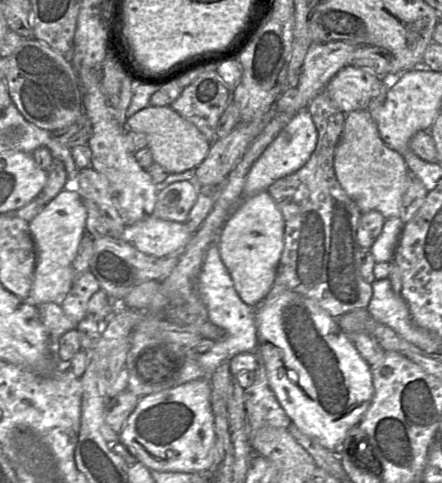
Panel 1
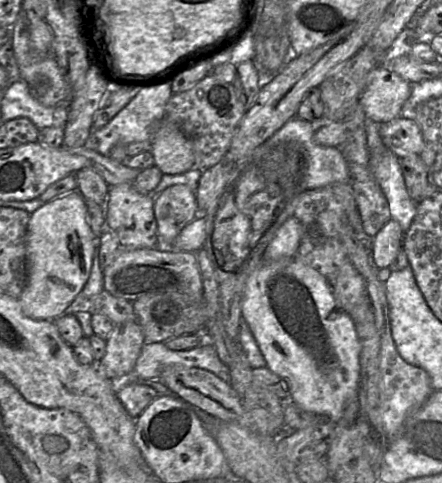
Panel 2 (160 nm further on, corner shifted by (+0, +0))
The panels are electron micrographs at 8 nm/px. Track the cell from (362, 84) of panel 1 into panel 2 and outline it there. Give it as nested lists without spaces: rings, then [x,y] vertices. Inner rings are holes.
[[[379,66],[368,74],[366,87],[359,100],[360,105],[367,118],[378,123],[389,122],[401,116],[411,88],[411,83],[387,66]]]

